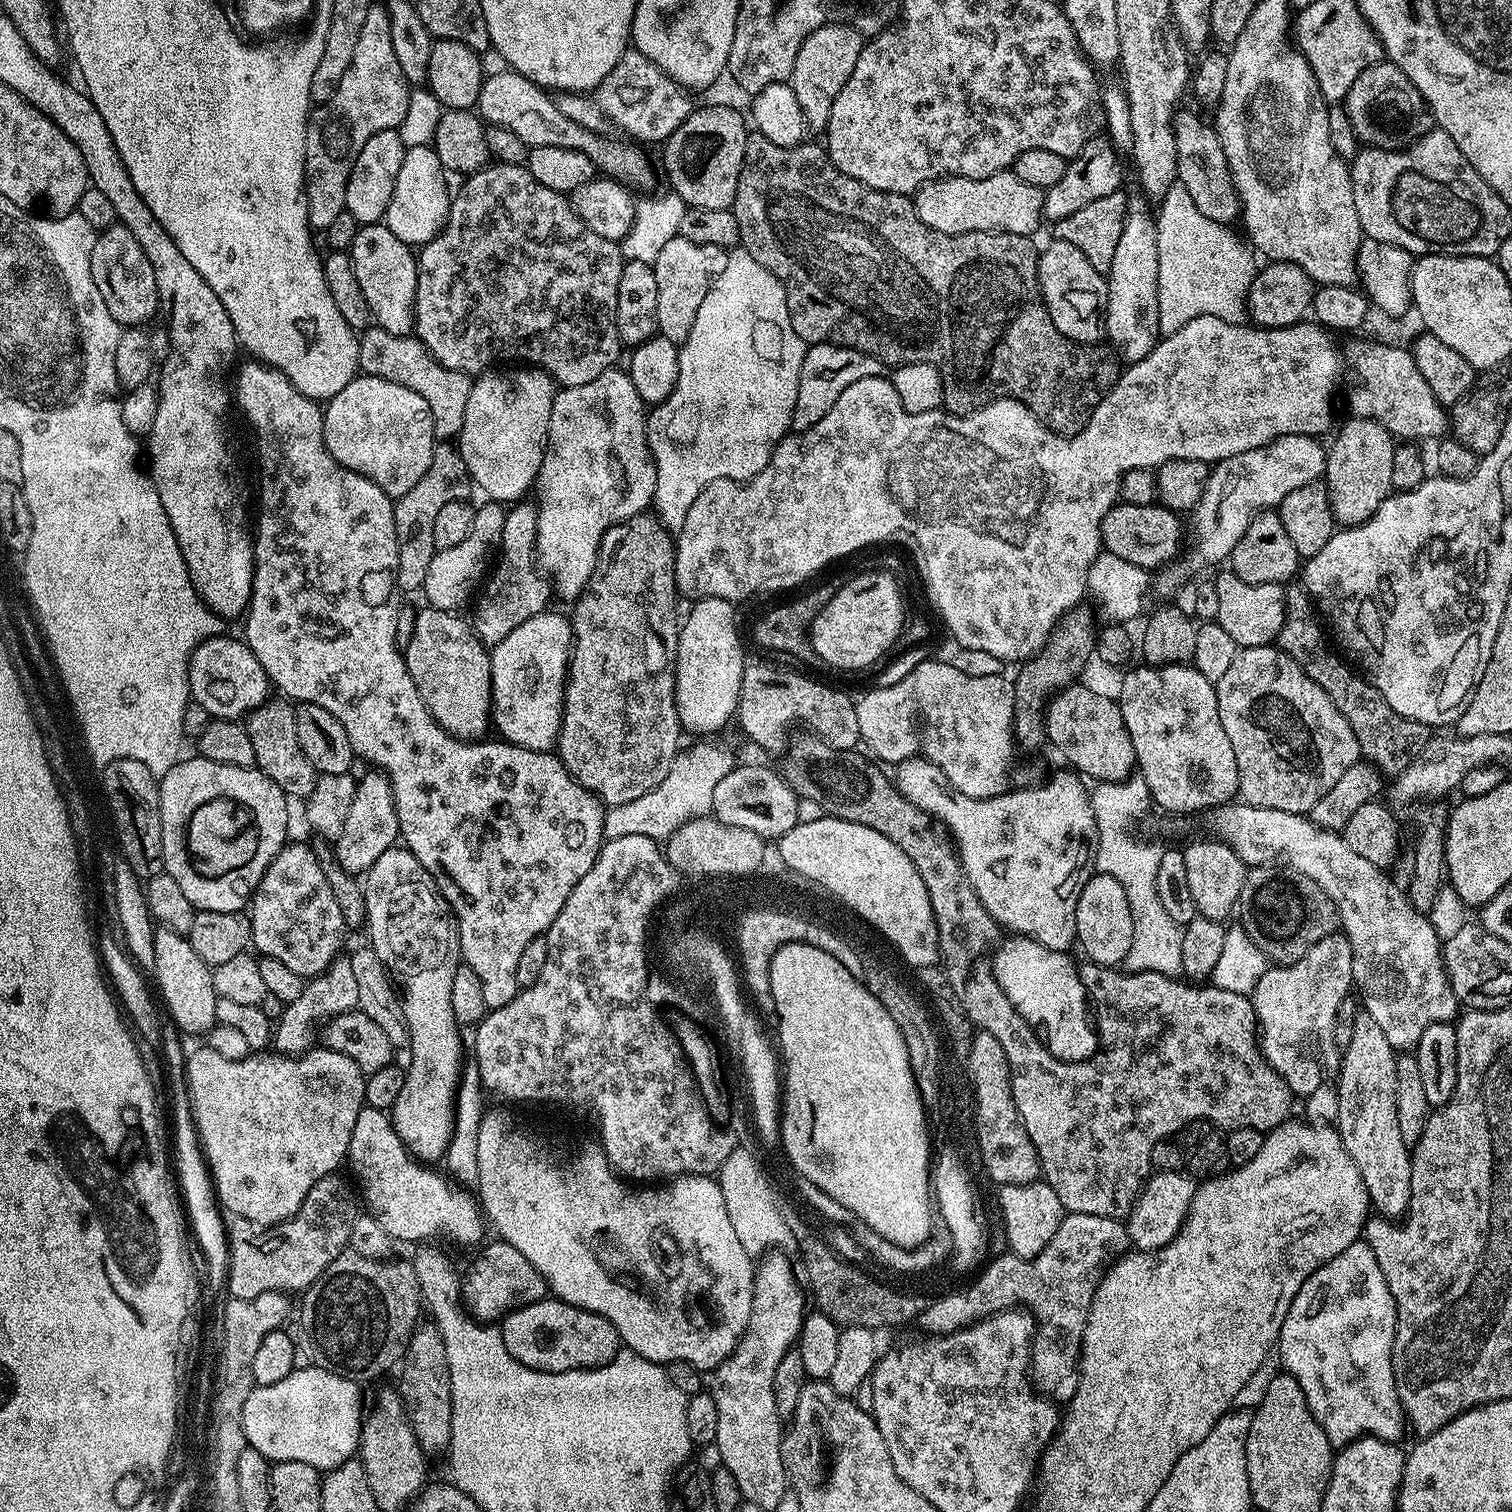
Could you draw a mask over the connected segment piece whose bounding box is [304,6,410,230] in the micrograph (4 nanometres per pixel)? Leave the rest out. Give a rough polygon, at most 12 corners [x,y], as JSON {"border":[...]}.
{"border":[[374,6],[308,118],[308,224],[344,211],[362,146],[397,129],[410,85]]}

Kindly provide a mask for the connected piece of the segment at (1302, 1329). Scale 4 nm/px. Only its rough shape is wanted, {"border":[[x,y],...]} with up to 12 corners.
{"border":[[1363,1239],[1278,1341],[1333,1449],[1406,1432],[1396,1307]]}

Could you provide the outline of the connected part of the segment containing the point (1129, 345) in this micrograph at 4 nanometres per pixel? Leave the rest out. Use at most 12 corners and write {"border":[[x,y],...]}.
{"border":[[1143,195],[1106,273],[1104,330],[1124,362],[1161,339],[1156,221]]}

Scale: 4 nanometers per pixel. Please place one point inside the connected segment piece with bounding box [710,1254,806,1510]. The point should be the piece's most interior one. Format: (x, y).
(749, 1434)

